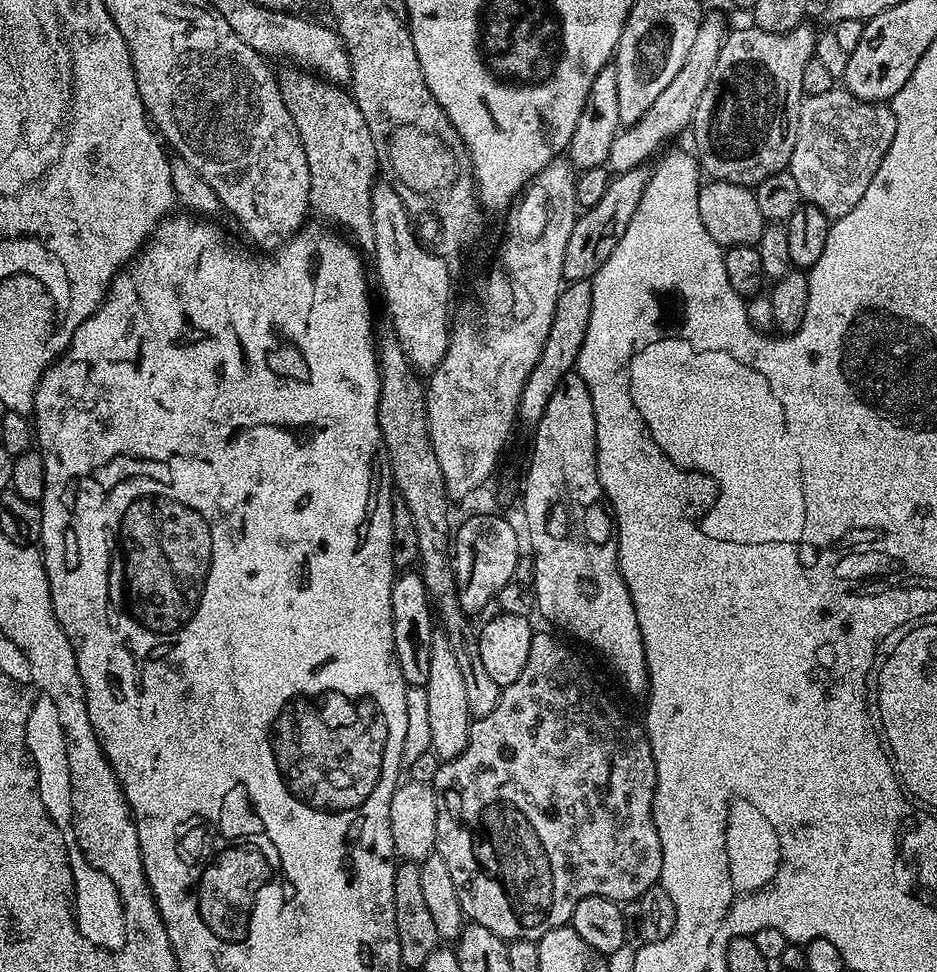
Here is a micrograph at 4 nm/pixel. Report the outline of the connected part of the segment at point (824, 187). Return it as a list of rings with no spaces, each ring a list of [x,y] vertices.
[[[840,86],[832,87],[826,94],[807,97],[800,106],[794,154],[790,154],[786,169],[794,182],[798,182],[801,201],[818,206],[818,210],[822,210],[822,214],[829,218],[850,214],[850,210],[854,210],[854,206],[862,202],[862,194],[866,194],[870,178],[878,174],[878,166],[882,158],[886,158],[886,150],[890,150],[894,142],[895,129],[896,119],[887,103],[871,104]]]

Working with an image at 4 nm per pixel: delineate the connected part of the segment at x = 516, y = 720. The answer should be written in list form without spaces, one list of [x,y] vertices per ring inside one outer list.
[[[540,630],[533,631],[532,649],[526,662],[526,670],[522,670],[518,682],[509,684],[501,691],[500,701],[493,712],[473,719],[466,750],[462,750],[460,756],[441,763],[434,785],[438,802],[435,855],[446,861],[446,867],[454,877],[458,902],[462,902],[465,917],[473,924],[486,926],[486,930],[494,930],[494,934],[498,934],[498,938],[506,942],[539,942],[550,930],[565,927],[571,921],[574,906],[578,906],[582,898],[604,896],[607,900],[617,902],[639,901],[640,896],[650,890],[650,886],[660,883],[662,874],[662,842],[658,838],[652,813],[656,793],[656,767],[645,729],[637,721],[636,725],[620,713],[619,706],[596,685],[583,658],[574,649],[567,648],[559,640],[559,635],[556,636]]]

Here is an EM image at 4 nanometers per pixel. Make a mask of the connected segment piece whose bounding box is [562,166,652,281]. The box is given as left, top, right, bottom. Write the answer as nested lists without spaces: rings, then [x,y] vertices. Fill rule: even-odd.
[[[648,166],[613,175],[602,199],[577,215],[570,242],[566,242],[566,258],[562,262],[565,281],[587,280],[595,276],[606,258],[614,254],[614,246],[618,246],[622,234],[626,234],[626,226],[630,226],[630,218],[634,218],[634,210],[638,210],[638,202],[642,202],[642,194],[651,177],[652,168]]]

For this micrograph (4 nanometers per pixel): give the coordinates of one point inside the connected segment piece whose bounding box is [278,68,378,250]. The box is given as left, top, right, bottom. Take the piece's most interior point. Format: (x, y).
(339, 148)

